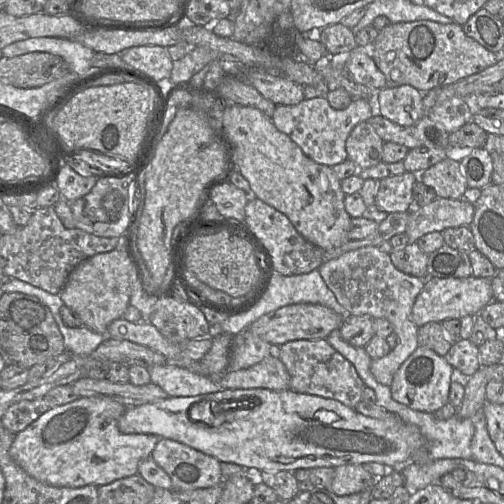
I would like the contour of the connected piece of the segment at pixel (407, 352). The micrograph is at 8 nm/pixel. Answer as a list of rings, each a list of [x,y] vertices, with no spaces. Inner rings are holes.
[[[375,246],[358,248],[323,262],[318,271],[347,314],[385,318],[392,324],[398,336],[398,344],[386,356],[372,359],[370,366],[375,379],[390,387],[397,370],[419,346],[418,326],[412,319],[412,308],[424,287],[425,280],[399,271],[393,265],[390,254],[380,251]]]

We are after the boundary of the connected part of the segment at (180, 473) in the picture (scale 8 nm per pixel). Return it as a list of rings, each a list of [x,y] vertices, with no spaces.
[[[160,438],[151,458],[170,476],[170,490],[208,488],[223,481],[218,459],[171,439]]]

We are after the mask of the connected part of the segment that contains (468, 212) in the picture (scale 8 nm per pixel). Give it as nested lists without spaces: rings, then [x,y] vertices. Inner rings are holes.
[[[436,198],[422,207],[408,212],[405,234],[410,242],[430,232],[443,232],[447,228],[470,226],[474,218],[474,205],[466,200]]]

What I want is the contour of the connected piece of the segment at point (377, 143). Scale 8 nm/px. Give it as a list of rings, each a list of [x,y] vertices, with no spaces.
[[[369,121],[360,122],[346,139],[348,159],[353,161],[359,170],[375,166],[382,161],[383,143]]]

